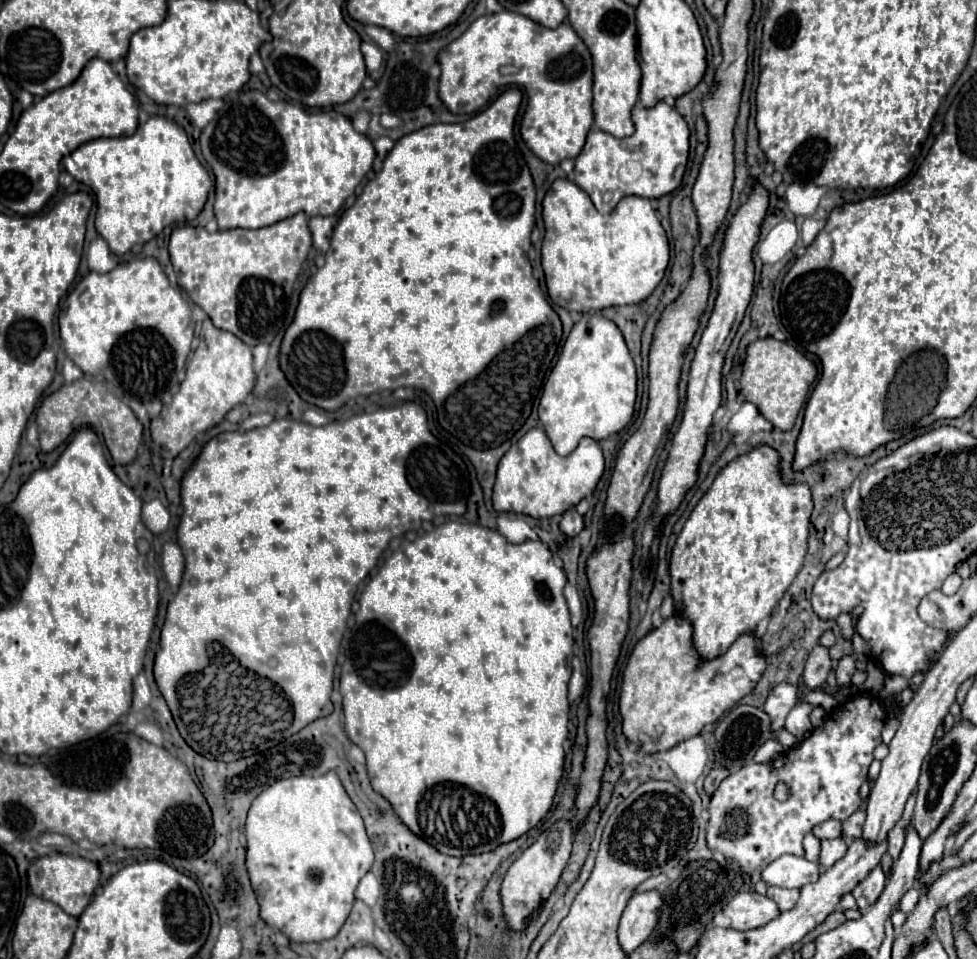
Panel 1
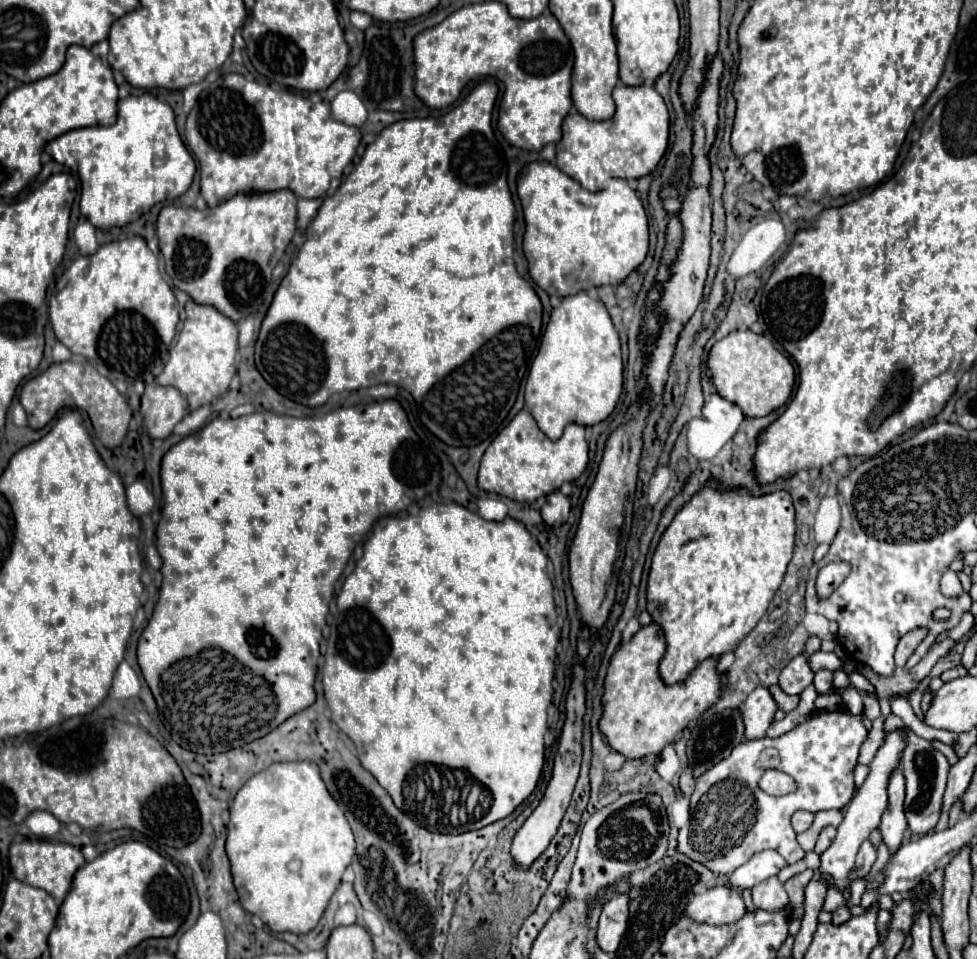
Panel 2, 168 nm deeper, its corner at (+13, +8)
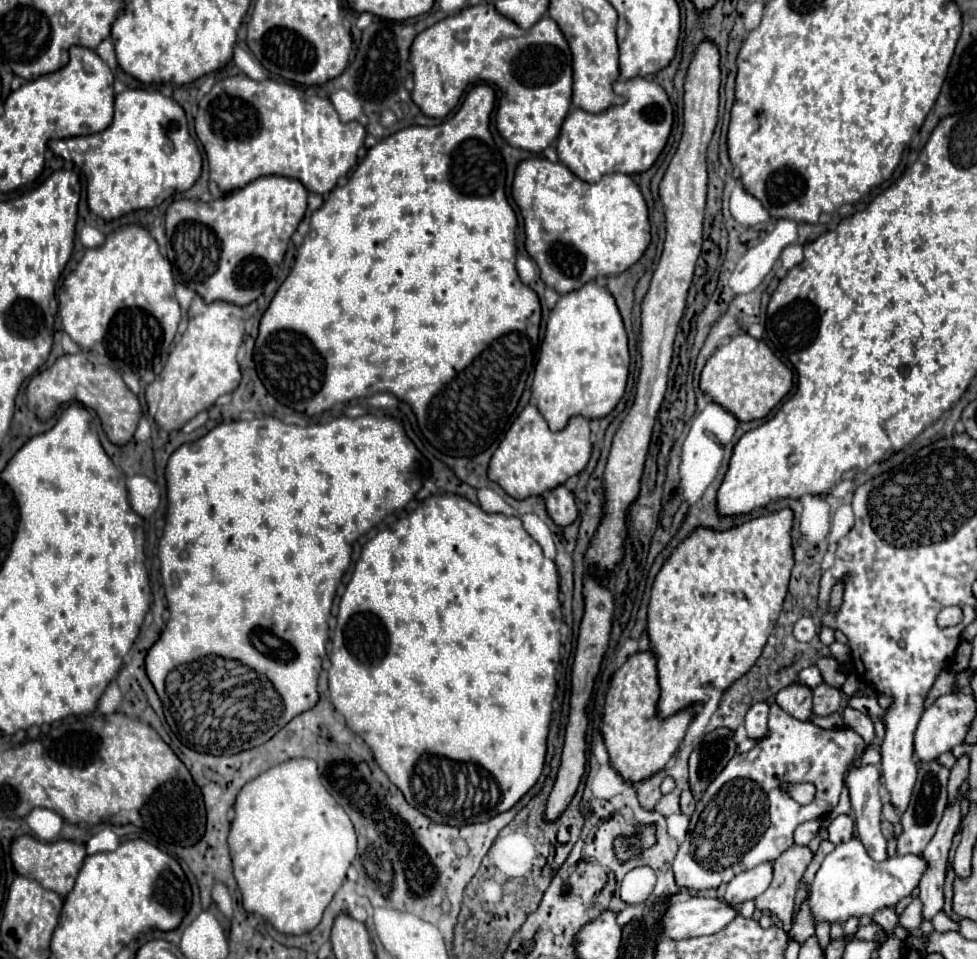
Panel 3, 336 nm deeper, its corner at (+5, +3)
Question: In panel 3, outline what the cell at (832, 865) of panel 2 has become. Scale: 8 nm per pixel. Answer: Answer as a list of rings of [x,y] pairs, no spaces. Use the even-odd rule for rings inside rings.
[[[853,837],[847,843],[841,843],[835,847],[833,853],[829,853],[813,883],[809,893],[809,907],[815,923],[845,923],[849,917],[863,917],[873,915],[877,909],[883,907],[895,907],[903,897],[911,895],[911,891],[917,887],[921,875],[925,873],[925,859],[918,855],[905,855],[888,857],[886,861],[873,861],[863,843]]]

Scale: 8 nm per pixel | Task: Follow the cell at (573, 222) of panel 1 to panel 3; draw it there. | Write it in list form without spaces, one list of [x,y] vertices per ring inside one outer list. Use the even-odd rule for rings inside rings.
[[[529,157],[523,159],[515,169],[511,195],[525,221],[525,249],[539,265],[545,285],[555,289],[559,295],[583,287],[597,275],[623,273],[641,259],[651,241],[645,199],[639,185],[625,173],[609,173],[603,175],[599,183],[585,183],[565,165],[551,163],[545,157]]]

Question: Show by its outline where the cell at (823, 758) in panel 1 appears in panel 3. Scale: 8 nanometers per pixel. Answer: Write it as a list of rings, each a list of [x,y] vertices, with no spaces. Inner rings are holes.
[[[771,705],[769,711],[769,733],[757,745],[747,751],[735,755],[727,767],[713,779],[713,783],[707,787],[707,791],[701,797],[701,803],[697,803],[697,809],[689,823],[689,845],[681,845],[673,863],[675,883],[685,889],[717,889],[719,885],[731,881],[735,875],[757,867],[765,861],[775,861],[783,851],[787,851],[793,845],[793,831],[799,823],[809,819],[819,819],[821,815],[827,815],[839,801],[841,789],[845,785],[843,775],[845,771],[861,757],[865,751],[863,739],[849,727],[843,729],[821,729],[811,721],[797,721],[781,707]],[[811,781],[817,789],[815,799],[809,805],[799,805],[785,789],[781,789],[783,783],[803,783]]]

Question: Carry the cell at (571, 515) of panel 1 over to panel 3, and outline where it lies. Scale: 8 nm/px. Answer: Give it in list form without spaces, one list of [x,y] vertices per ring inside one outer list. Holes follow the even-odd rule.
[[[565,485],[555,487],[553,491],[549,491],[545,495],[545,507],[547,507],[549,517],[557,525],[561,525],[561,527],[571,525],[577,519],[577,503],[575,503],[575,497],[573,497],[573,493]]]

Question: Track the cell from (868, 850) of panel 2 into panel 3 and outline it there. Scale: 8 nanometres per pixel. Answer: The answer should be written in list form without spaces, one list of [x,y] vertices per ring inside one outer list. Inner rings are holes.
[[[853,765],[845,773],[849,789],[851,811],[855,817],[857,837],[875,861],[887,859],[887,841],[879,829],[881,797],[879,797],[879,769],[875,765]]]

